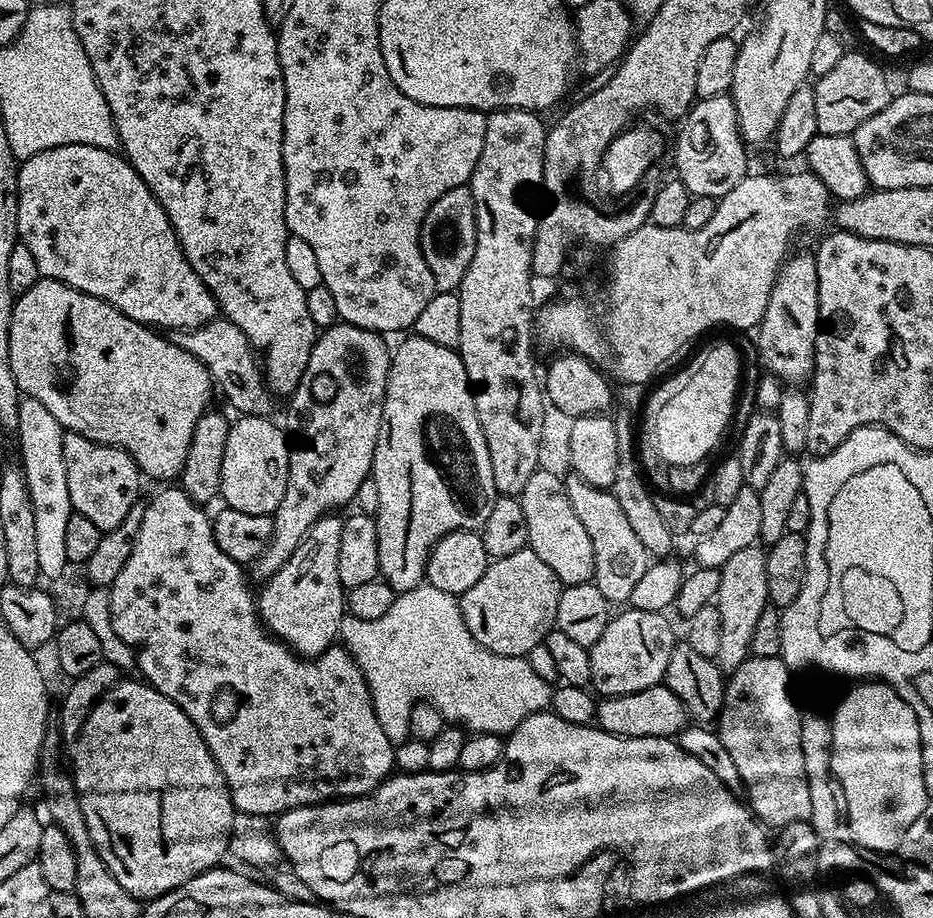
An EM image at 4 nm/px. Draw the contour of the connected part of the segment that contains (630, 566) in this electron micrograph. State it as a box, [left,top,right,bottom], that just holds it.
[564,474,650,605]

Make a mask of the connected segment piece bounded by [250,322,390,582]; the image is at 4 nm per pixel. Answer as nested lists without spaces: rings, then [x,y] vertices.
[[[337,322],[323,329],[316,337],[316,345],[312,347],[310,354],[310,362],[306,362],[306,374],[302,374],[302,382],[298,382],[298,386],[292,391],[288,404],[288,424],[286,423],[286,435],[288,437],[288,477],[286,478],[286,494],[282,494],[282,502],[276,508],[272,516],[272,537],[266,546],[266,550],[262,550],[262,554],[250,568],[250,576],[253,581],[263,582],[268,580],[282,566],[286,566],[286,562],[290,558],[290,554],[294,554],[294,550],[298,550],[298,542],[302,542],[302,538],[307,536],[310,526],[314,526],[314,522],[318,522],[318,518],[335,513],[336,508],[340,508],[343,504],[351,505],[355,501],[358,494],[358,486],[362,486],[364,480],[369,479],[372,474],[372,459],[374,458],[374,450],[378,442],[378,434],[380,433],[380,423],[382,422],[382,410],[384,409],[384,395],[386,394],[386,386],[388,385],[388,365],[390,363],[390,344],[388,344],[383,335],[379,332],[371,332],[365,328],[359,328],[353,324],[345,324]]]

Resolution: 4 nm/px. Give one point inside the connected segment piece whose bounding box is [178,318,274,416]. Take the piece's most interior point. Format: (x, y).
(230, 358)

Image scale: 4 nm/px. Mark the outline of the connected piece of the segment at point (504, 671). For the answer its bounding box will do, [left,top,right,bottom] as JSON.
[339,582,553,746]

